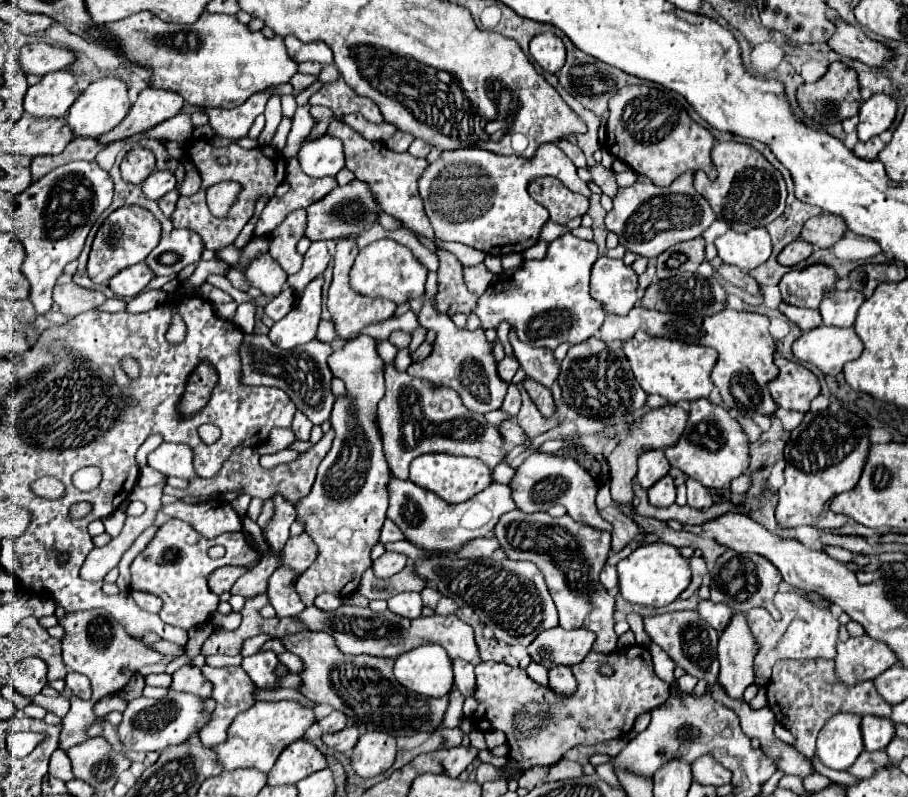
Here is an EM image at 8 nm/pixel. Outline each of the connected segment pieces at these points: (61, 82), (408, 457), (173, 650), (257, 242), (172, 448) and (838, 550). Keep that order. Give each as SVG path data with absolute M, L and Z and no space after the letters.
M68 70L46 74L38 84L30 86L24 96L24 110L34 118L60 118L78 98L78 86Z
M386 364L386 394L378 404L378 418L380 418L380 432L384 442L384 456L388 460L388 466L396 478L408 478L408 466L410 462L426 452L452 452L454 456L474 456L480 458L488 466L496 466L504 460L506 450L502 446L502 438L496 430L496 426L488 424L482 414L470 412L458 394L448 388L434 388L426 380L410 378L406 372L398 372L394 364Z
M158 642L158 644L147 644L149 647L154 648L154 650L158 650L158 652L162 652L164 656L172 656L172 658L180 658L182 654L184 654L184 650L182 648L178 648L176 644L170 644L170 642Z
M252 238L250 244L246 246L246 258L258 256L260 252L268 250L268 238Z
M162 442L154 452L148 454L148 466L162 472L164 476L178 476L184 480L194 480L194 452L188 444Z
M825 546L823 550L827 551L827 554L832 558L838 560L841 563L853 562L853 554L838 546Z

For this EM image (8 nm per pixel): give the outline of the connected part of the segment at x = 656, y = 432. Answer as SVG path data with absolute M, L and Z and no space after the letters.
M666 404L658 410L648 410L640 420L632 422L630 424L630 432L628 432L628 438L618 442L618 446L606 456L608 460L608 466L610 466L610 488L612 488L612 502L616 506L632 506L632 500L634 500L634 492L632 492L632 478L636 474L636 460L640 454L644 454L646 450L656 450L656 448L670 448L674 446L684 428L686 428L686 416L688 412L680 406L672 406L672 404Z

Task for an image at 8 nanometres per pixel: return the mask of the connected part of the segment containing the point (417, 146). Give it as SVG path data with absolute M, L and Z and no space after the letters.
M415 139L410 145L408 152L416 158L426 158L431 150L431 146L423 140Z

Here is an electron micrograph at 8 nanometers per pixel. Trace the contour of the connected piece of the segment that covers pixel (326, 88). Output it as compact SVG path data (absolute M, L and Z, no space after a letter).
M342 78L338 82L324 84L310 98L310 104L328 106L334 112L338 122L342 122L342 116L354 114L354 112L360 112L368 122L374 122L374 124L382 124L384 122L378 106L372 100L368 100L368 98L356 96L356 92Z

